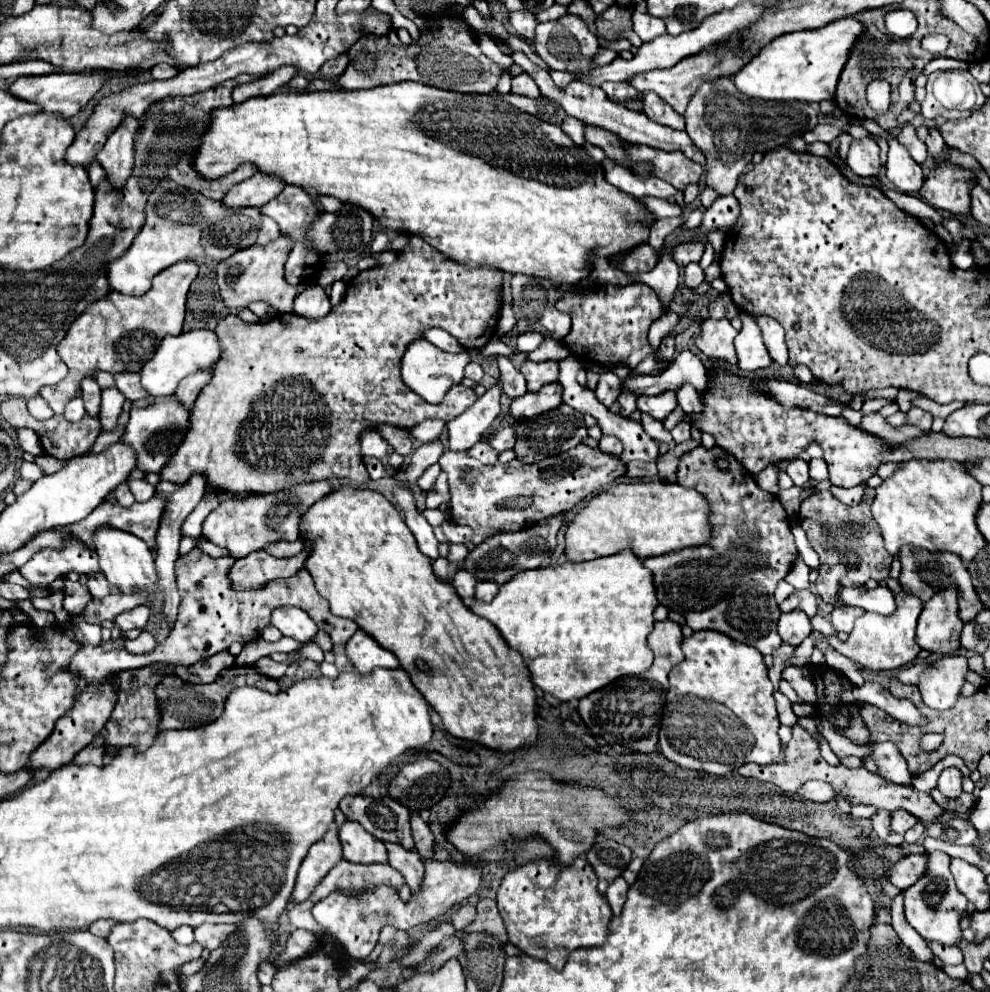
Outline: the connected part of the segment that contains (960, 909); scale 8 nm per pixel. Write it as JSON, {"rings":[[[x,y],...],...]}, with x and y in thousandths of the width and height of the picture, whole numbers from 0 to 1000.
{"rings":[[[942,858],[936,862],[938,862],[936,880],[930,884],[930,888],[914,896],[914,924],[916,924],[916,930],[932,947],[946,949],[957,955],[967,955],[973,947],[969,928],[971,928],[971,922],[977,918],[977,904],[973,904],[973,900],[969,900],[969,896],[965,894],[965,888],[959,878],[961,864],[953,858]]]}

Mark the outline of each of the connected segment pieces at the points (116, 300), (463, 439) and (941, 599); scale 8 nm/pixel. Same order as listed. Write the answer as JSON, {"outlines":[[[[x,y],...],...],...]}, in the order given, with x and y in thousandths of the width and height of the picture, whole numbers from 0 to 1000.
{"outlines":[[[[195,263],[177,265],[157,277],[155,289],[142,299],[130,299],[112,293],[106,301],[100,301],[72,326],[66,342],[60,346],[60,360],[70,370],[68,380],[54,390],[39,396],[56,416],[64,416],[66,408],[82,400],[82,384],[98,374],[140,376],[144,366],[155,360],[157,350],[167,338],[181,338],[187,322],[187,301],[191,287],[199,279],[201,271]]],[[[504,382],[470,416],[466,416],[462,422],[452,426],[456,453],[476,453],[482,445],[486,445],[488,436],[494,432],[494,428],[506,414],[504,410],[506,394],[508,394],[508,388]]],[[[959,590],[934,608],[926,628],[926,650],[944,660],[961,660],[969,654],[967,640],[973,626],[967,622],[967,594]]]]}

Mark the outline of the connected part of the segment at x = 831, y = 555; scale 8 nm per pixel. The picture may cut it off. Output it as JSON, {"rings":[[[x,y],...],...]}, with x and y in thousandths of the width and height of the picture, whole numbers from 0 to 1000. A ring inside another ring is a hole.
{"rings":[[[837,495],[821,497],[809,507],[807,529],[813,533],[819,551],[827,557],[829,564],[827,584],[823,592],[829,604],[835,608],[843,608],[843,594],[847,590],[874,590],[876,584],[894,586],[898,582],[902,559],[892,551],[890,535],[882,525],[878,511],[880,499],[874,499],[874,503],[866,511],[852,511],[845,503],[841,503]],[[835,529],[839,531],[839,535],[833,539],[831,531]]]}

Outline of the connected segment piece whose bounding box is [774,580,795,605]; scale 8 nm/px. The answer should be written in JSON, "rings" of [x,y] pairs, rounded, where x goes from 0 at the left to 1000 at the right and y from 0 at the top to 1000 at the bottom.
{"rings":[[[790,585],[786,588],[783,598],[782,604],[786,610],[788,610],[797,600],[799,600],[803,594],[796,589],[793,585]]]}

